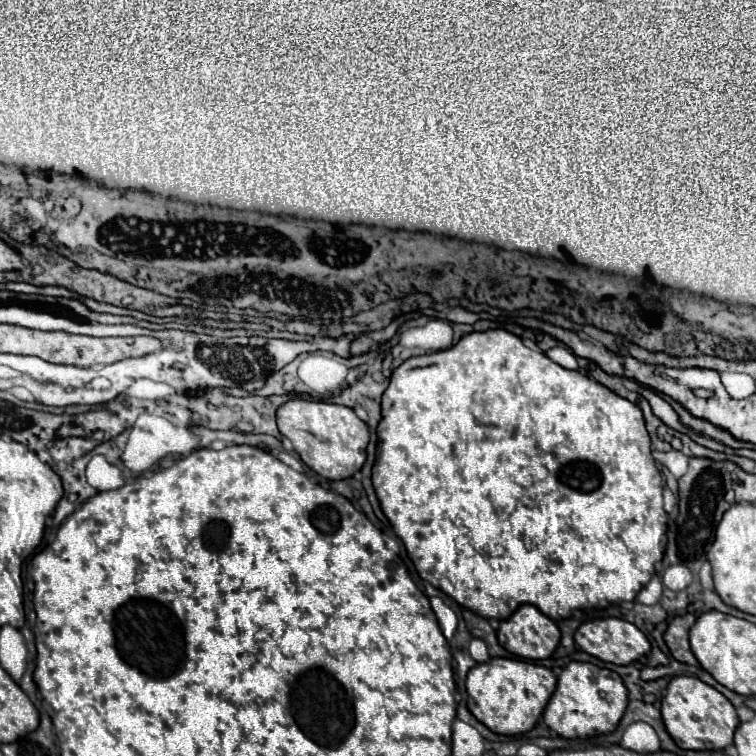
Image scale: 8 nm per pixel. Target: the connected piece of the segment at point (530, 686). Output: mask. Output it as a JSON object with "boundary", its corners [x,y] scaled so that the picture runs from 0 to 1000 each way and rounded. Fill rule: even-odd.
{"boundary":[[[651,869],[648,874],[632,877],[619,888],[619,938],[635,956],[640,956],[653,970],[688,972],[709,959],[728,919],[733,917],[733,909],[733,890],[717,880],[693,872]]]}

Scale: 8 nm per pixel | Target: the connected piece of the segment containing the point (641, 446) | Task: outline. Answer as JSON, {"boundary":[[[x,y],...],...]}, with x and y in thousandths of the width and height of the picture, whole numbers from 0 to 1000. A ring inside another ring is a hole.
{"boundary":[[[669,435],[624,438],[608,446],[608,451],[595,462],[558,472],[542,472],[519,491],[516,509],[505,522],[505,554],[500,560],[500,594],[492,620],[492,639],[505,676],[516,687],[521,705],[534,716],[553,761],[603,792],[616,806],[624,806],[643,819],[672,819],[683,803],[693,798],[709,800],[720,813],[738,821],[749,819],[757,806],[804,803],[807,798],[839,795],[844,782],[865,761],[865,742],[876,739],[881,724],[876,626],[865,612],[860,575],[854,570],[847,538],[815,522],[778,496],[741,485],[717,464],[698,462],[685,443],[672,440]]]}

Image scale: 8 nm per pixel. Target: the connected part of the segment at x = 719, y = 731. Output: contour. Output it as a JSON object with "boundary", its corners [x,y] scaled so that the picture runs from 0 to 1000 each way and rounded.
{"boundary":[[[910,893],[886,898],[873,940],[884,970],[902,991],[918,991],[918,993],[958,991],[968,985],[971,967],[979,959],[971,933],[952,914],[934,906],[923,896],[910,896]]]}

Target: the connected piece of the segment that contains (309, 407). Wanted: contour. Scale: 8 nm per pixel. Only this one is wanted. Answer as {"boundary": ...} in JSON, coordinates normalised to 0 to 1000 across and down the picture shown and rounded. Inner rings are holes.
{"boundary":[[[384,528],[365,544],[368,567],[389,589],[397,607],[431,634],[458,634],[468,628],[484,610],[487,562],[474,554],[468,541],[410,528]]]}

